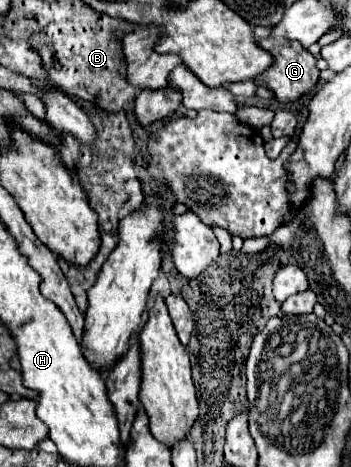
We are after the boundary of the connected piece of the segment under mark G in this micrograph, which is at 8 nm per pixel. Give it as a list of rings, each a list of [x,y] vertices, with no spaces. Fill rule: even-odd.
[[[273,37],[259,39],[259,45],[261,45],[265,51],[269,51],[275,61],[273,61],[273,65],[271,65],[265,73],[257,75],[255,81],[257,81],[259,85],[263,85],[263,87],[273,89],[273,91],[275,91],[275,97],[277,97],[279,101],[283,101],[283,103],[295,101],[295,99],[299,99],[303,93],[311,91],[311,89],[317,85],[317,81],[319,81],[319,69],[315,67],[315,65],[317,65],[317,59],[315,59],[315,55],[311,55],[303,45],[299,45],[297,41],[277,41],[277,39],[273,39]]]

